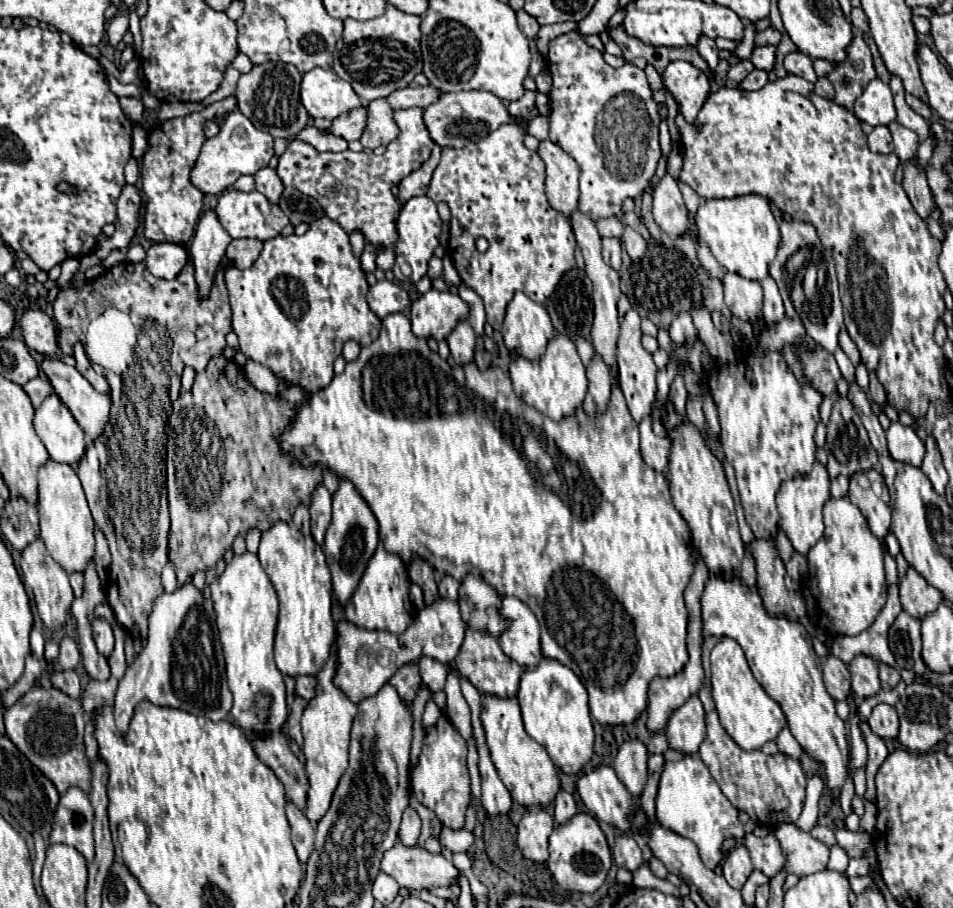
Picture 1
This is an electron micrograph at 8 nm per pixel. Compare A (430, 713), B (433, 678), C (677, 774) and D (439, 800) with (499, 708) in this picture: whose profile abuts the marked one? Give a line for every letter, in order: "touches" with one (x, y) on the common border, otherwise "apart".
A: apart
B: apart
C: apart
D: apart

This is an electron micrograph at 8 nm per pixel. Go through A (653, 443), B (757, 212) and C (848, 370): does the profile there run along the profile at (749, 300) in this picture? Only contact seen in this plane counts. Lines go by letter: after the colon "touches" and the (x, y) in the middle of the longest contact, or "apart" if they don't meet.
A: apart
B: touches (742, 276)
C: apart

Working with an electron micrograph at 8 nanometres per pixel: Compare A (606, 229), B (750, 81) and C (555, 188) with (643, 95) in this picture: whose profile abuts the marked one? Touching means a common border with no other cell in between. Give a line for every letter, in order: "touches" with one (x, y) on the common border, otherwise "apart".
A: touches (607, 216)
B: apart
C: touches (576, 164)

